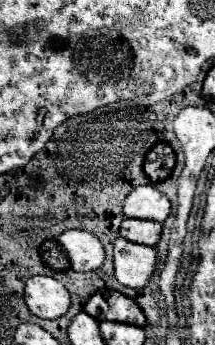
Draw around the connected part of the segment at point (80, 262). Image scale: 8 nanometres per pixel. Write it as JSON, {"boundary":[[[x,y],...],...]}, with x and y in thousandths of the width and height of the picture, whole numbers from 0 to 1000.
{"boundary":[[[302,667],[274,678],[265,696],[302,719],[349,788],[451,783],[488,754],[488,725],[460,690],[395,667]]]}

